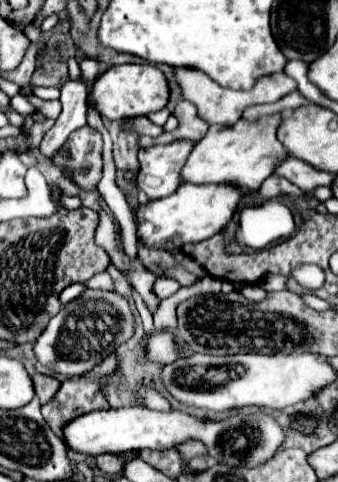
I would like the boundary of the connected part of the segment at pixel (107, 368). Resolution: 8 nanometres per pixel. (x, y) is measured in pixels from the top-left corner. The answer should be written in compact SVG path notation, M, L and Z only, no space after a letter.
M109 355L99 367L95 367L91 373L87 373L89 377L81 377L75 381L63 381L57 395L47 405L43 405L45 421L51 429L55 429L55 435L59 435L61 441L63 441L63 427L71 419L83 415L87 411L109 407L99 391L97 377L111 375L115 371L115 367L117 367L115 355Z

